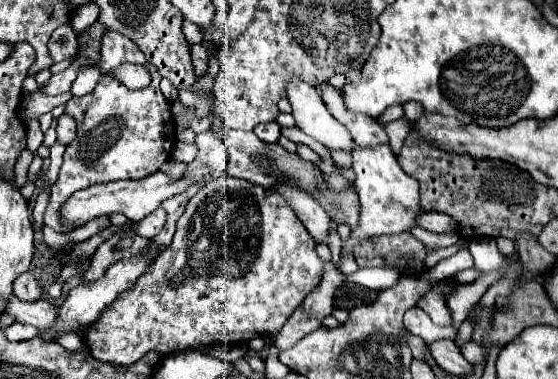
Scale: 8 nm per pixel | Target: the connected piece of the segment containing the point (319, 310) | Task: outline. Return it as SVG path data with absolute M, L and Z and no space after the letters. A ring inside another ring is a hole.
M325 261L325 273L319 281L319 287L315 287L303 303L293 311L293 315L287 319L287 323L281 327L279 335L275 337L275 345L285 351L293 347L303 335L315 331L327 315L331 315L331 299L335 289L345 281L345 275L331 263Z

